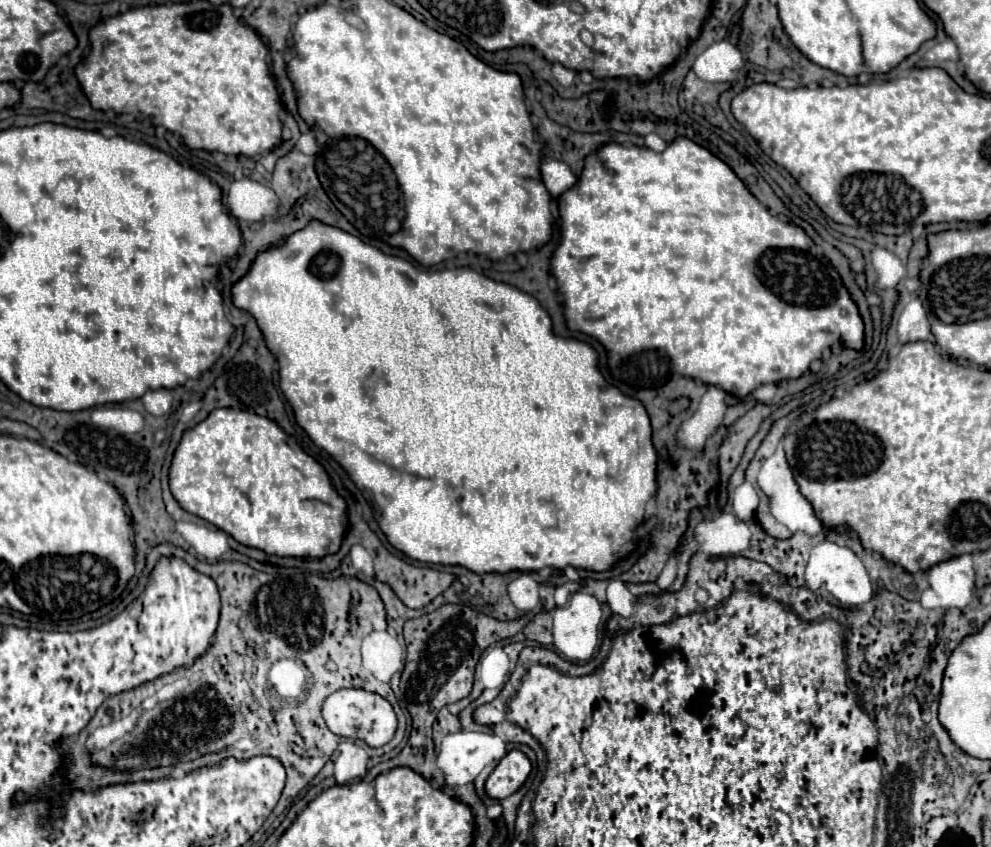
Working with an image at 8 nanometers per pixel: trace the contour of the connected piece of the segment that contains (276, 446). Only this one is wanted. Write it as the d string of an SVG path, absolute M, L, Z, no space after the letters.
M216 408L212 410L200 424L196 424L194 428L184 430L180 444L174 450L172 462L170 462L170 472L168 472L168 484L170 484L170 492L174 496L174 500L190 514L196 514L204 520L208 520L210 524L218 526L220 530L224 530L226 534L230 534L236 542L250 546L250 548L260 548L268 554L276 554L276 556L294 556L294 558L302 558L302 556L312 556L312 558L322 558L326 554L334 554L338 552L338 540L342 540L342 528L346 528L346 504L344 500L336 494L336 490L330 484L328 474L324 472L324 468L312 458L308 456L298 444L288 442L286 432L272 420L258 416L254 412L244 412L244 410L232 410L232 408Z

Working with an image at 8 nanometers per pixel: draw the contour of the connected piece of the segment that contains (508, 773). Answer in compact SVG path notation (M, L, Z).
M510 750L488 776L486 794L494 800L504 800L524 784L530 770L530 760L520 750Z

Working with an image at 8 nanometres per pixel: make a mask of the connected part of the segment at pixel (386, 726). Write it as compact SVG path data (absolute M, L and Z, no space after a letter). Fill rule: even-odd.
M342 688L342 690L336 690L334 694L330 694L324 702L322 716L334 734L364 740L372 748L380 748L380 746L388 744L396 732L396 714L394 714L394 708L390 706L390 702L378 694L362 690L362 688Z

